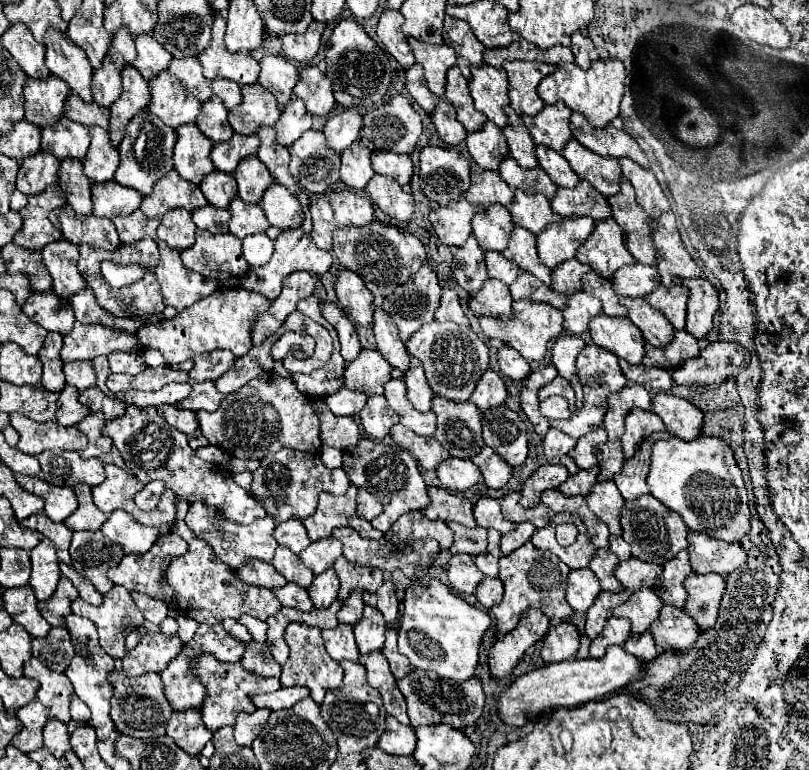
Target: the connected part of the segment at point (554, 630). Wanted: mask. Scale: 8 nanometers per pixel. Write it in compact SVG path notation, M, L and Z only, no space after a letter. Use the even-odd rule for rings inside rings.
M563 621L549 629L545 635L545 645L541 649L541 657L545 663L559 663L575 657L579 649L579 631L573 623Z

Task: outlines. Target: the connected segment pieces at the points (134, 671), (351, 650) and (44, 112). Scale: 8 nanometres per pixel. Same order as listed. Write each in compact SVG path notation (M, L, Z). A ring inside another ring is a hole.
M147 633L139 645L125 653L123 671L127 677L137 677L147 671L161 673L167 663L179 655L183 641L175 637L167 637L163 633Z
M339 623L335 629L323 631L323 641L325 641L325 649L327 653L335 659L335 661L357 661L359 659L359 649L353 637L353 627Z
M49 75L47 79L27 77L27 81L23 83L25 119L39 127L55 123L63 115L67 93L67 83L63 83L63 79L55 75Z

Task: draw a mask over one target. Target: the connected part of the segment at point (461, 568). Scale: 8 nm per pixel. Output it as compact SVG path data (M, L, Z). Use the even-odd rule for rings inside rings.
M453 555L447 563L447 577L457 593L475 593L483 573L475 567L471 555Z

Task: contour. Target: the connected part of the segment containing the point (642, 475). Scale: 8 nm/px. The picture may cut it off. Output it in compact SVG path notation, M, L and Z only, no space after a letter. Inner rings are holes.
M659 431L651 433L635 451L631 459L625 459L623 469L613 477L615 485L621 491L623 499L637 499L639 495L649 493L649 487L645 483L647 473L649 473L649 463L651 463L651 445L659 439L669 439L669 431Z

